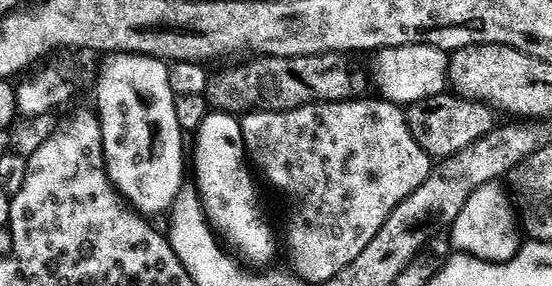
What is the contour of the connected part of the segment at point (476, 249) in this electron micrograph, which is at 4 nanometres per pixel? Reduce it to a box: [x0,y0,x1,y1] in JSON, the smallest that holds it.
[451,183,523,264]

